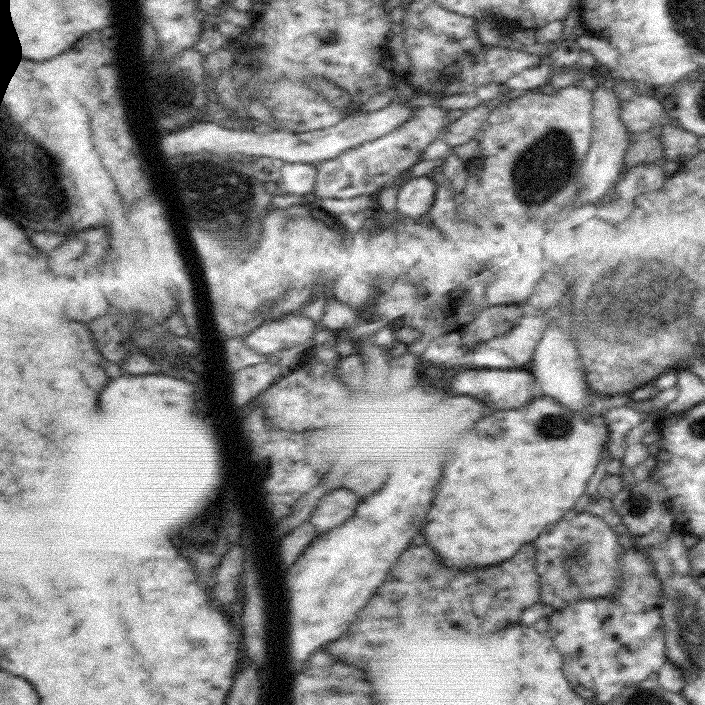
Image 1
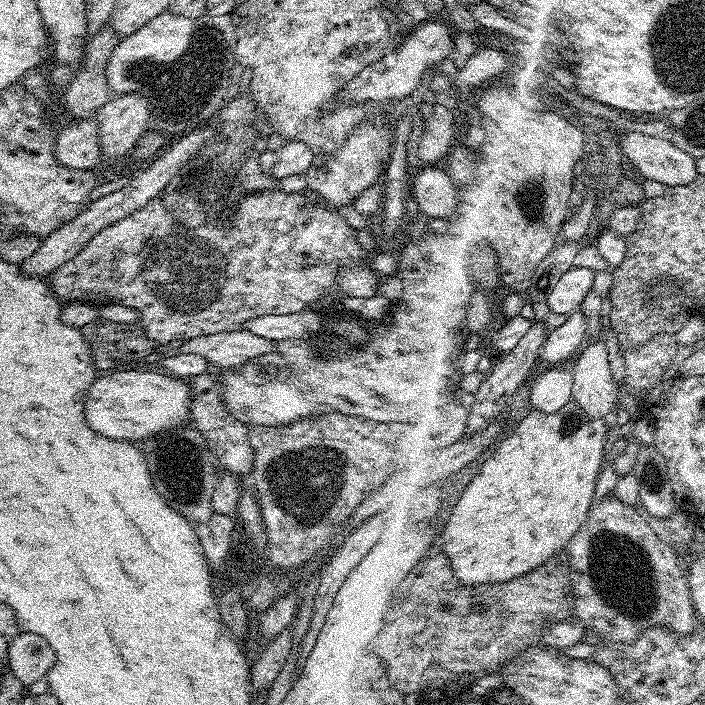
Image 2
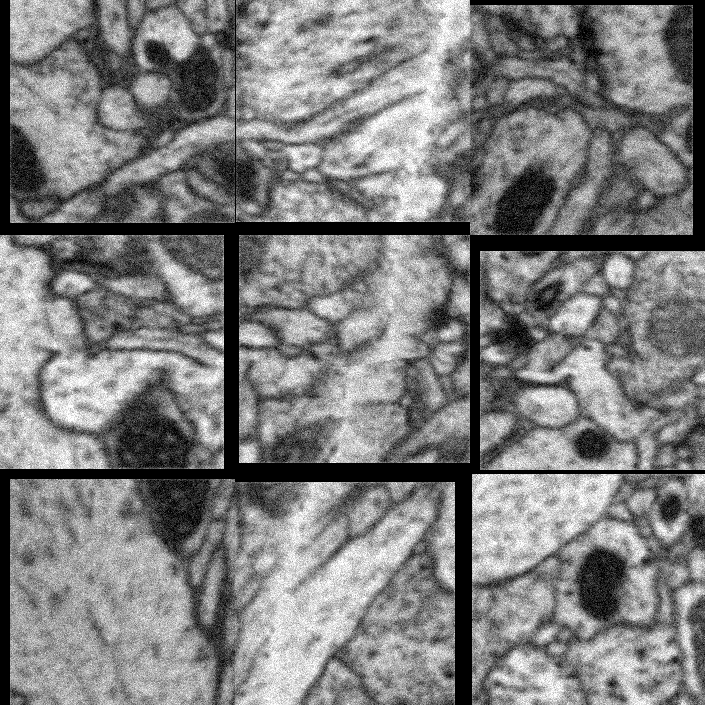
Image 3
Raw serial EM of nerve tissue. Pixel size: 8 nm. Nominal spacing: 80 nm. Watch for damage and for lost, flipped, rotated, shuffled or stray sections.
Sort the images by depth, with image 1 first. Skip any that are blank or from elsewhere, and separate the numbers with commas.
1, 3, 2

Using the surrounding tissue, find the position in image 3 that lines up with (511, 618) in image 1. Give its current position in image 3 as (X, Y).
(524, 632)

